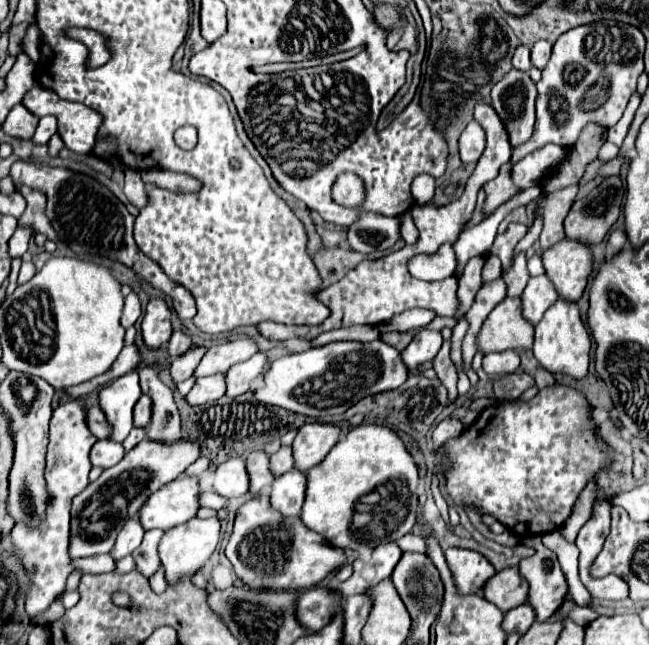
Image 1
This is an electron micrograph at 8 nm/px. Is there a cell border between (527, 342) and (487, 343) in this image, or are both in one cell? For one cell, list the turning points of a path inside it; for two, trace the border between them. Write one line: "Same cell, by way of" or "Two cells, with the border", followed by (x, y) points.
Same cell, by way of (507, 342)

